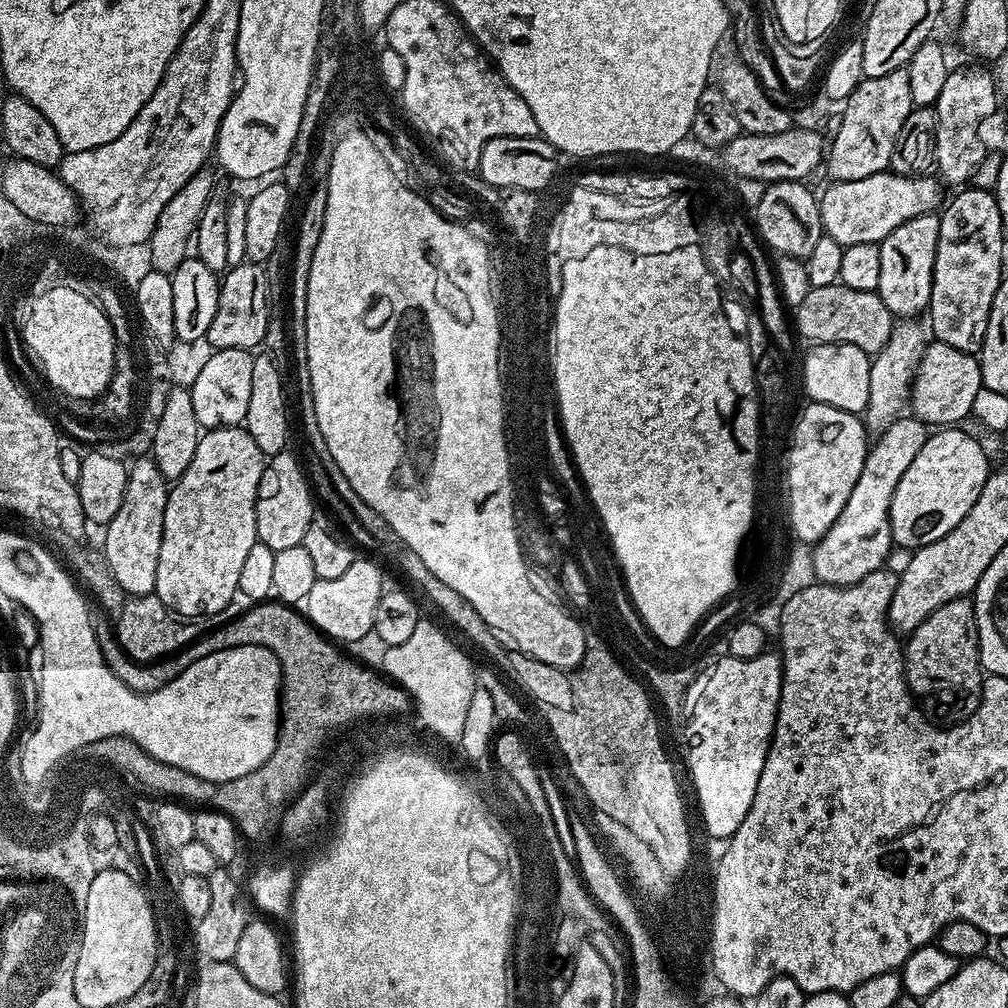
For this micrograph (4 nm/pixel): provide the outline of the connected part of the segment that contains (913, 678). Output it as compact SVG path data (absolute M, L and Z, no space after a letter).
M971 597L952 599L934 610L923 622L909 633L904 644L904 678L908 681L908 690L922 705L923 711L933 721L944 726L961 724L962 721L978 710L980 689L982 687L982 665L980 646L977 642L976 607Z

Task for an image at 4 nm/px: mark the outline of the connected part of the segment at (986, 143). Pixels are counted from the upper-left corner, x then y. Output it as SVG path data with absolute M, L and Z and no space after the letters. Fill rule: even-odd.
M968 62L961 68L953 67L942 90L938 94L936 114L936 147L934 168L945 185L964 186L973 179L980 164L990 153L1000 128L1000 116L996 113L996 77L983 63Z

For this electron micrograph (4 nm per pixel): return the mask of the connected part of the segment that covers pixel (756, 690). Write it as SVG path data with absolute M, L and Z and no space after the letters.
M766 650L758 658L734 658L723 656L710 663L705 672L697 671L688 692L684 695L683 715L688 716L688 772L696 787L696 800L700 803L700 816L709 837L728 840L742 826L750 802L754 802L754 790L758 790L758 778L762 778L762 766L766 766L768 747L776 725L780 705L784 662L775 651Z

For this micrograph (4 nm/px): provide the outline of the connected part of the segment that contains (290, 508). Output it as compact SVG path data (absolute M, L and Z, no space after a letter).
M291 451L279 452L265 463L264 473L258 482L258 494L256 495L256 538L257 541L270 550L290 550L290 546L303 544L306 538L306 530L312 525L314 513L312 513L312 492L308 489L308 480L300 469L300 464L291 456Z

